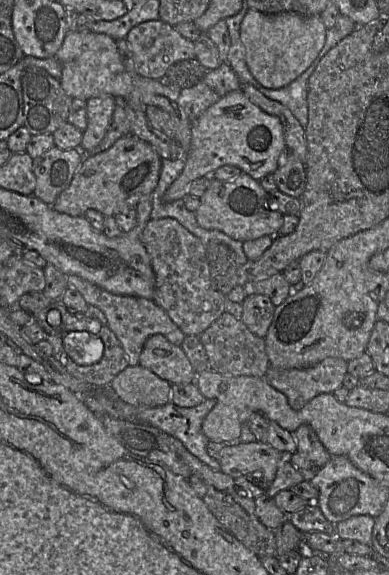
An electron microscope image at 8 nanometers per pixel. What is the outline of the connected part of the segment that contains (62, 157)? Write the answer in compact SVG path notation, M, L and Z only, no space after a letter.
M53 146L33 159L36 186L33 195L52 206L71 183L84 153L80 149L60 149Z

